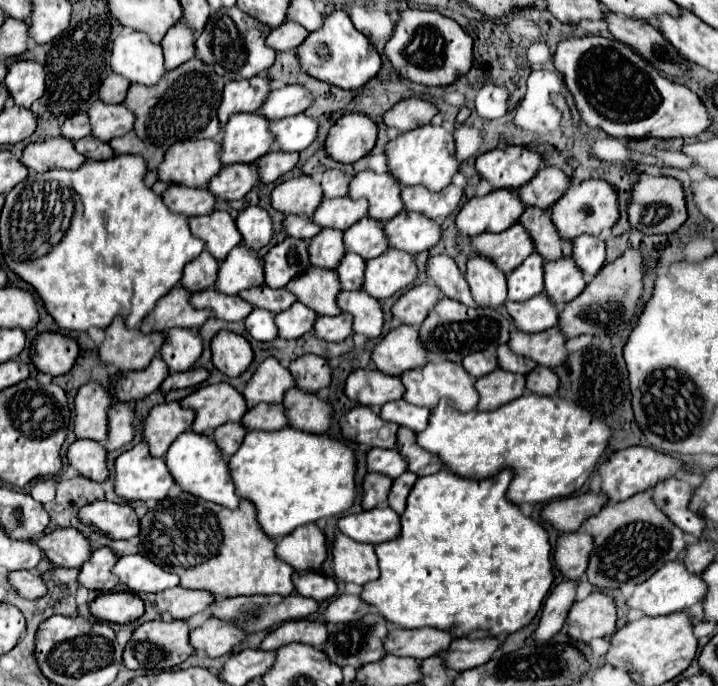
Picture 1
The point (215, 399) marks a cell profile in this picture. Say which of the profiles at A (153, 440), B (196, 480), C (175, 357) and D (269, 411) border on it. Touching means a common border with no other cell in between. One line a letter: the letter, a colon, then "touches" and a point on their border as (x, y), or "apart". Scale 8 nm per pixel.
A: touches (190, 409)
B: touches (199, 433)
C: apart
D: touches (243, 415)

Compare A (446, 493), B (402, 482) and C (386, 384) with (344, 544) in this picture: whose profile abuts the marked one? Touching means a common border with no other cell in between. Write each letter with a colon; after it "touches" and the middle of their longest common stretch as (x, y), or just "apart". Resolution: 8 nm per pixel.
A: touches (377, 566)
B: apart
C: apart

